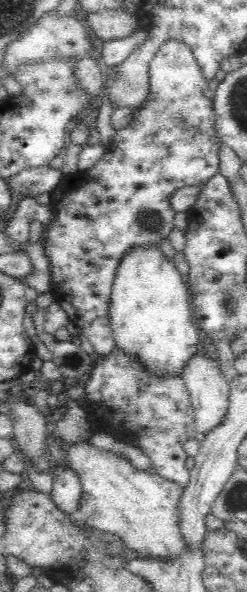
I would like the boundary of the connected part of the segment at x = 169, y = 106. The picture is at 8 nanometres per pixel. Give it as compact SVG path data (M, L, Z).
M177 39L165 42L156 52L154 59L151 62L151 93L143 106L135 109L133 116L129 118L129 122L121 128L115 130L113 138L106 145L106 152L103 158L96 162L88 171L75 171L63 177L59 184L50 192L50 204L58 211L58 221L50 230L48 255L53 261L50 274L50 289L49 292L53 295L54 302L57 302L65 313L69 316L70 322L73 322L80 329L81 334L93 345L95 355L106 355L113 353L115 350L114 339L112 336L111 319L109 310L111 308L111 294L115 284L115 278L120 273L121 264L125 262L125 258L131 253L139 253L141 249L159 249L163 240L169 239L169 234L175 226L175 216L177 216L176 207L172 205L172 196L179 189L186 186L193 186L201 182L208 181L214 174L220 172L221 159L220 154L225 146L220 139L220 135L216 129L216 110L214 102L203 95L203 89L208 86L203 79L201 68L195 60L193 51L185 42Z

